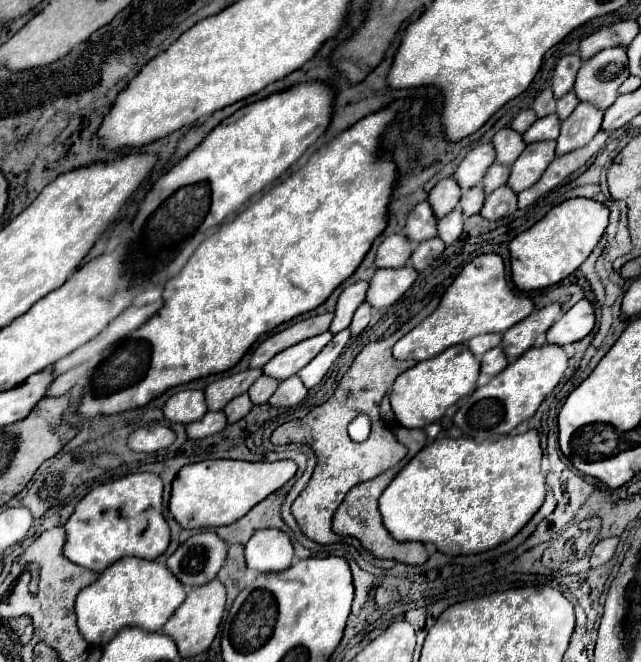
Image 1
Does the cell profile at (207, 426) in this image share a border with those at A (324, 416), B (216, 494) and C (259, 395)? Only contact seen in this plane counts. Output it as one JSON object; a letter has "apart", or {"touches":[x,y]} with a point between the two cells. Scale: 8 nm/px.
{"A":"apart","B":"apart","C":"apart"}

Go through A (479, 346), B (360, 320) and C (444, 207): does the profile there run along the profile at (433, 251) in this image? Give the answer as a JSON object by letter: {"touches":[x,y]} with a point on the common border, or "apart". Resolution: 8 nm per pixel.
{"A":"apart","B":"apart","C":"apart"}

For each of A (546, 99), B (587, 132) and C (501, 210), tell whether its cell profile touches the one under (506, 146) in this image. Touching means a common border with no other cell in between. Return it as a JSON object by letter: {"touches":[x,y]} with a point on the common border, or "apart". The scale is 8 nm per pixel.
{"A":"apart","B":"apart","C":"apart"}

